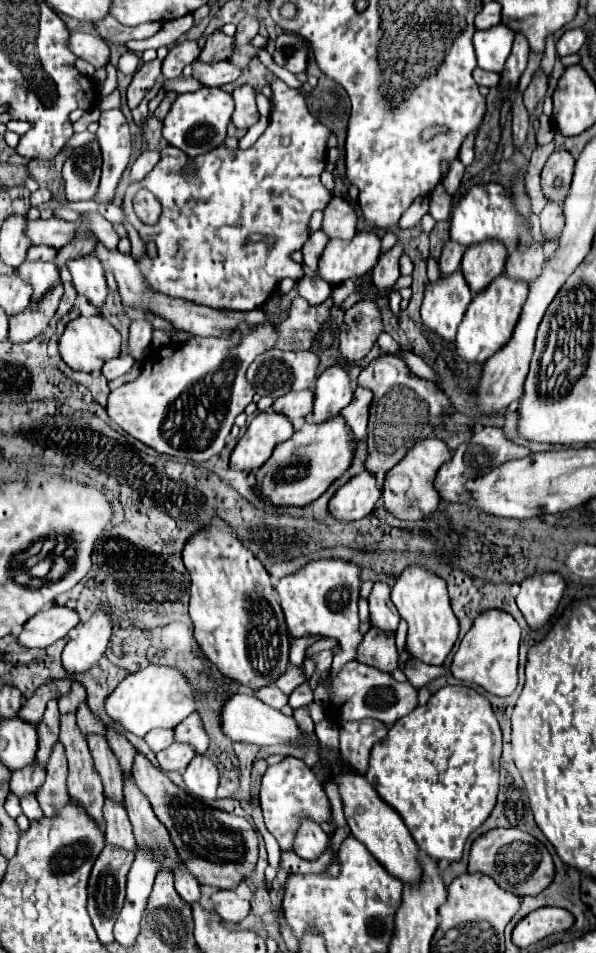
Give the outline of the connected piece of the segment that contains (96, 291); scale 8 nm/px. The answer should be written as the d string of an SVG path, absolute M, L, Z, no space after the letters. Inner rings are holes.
M87 255L75 261L67 263L71 275L73 275L73 285L79 295L83 295L95 309L101 309L107 297L107 283L105 283L105 273L101 263L97 261L95 255Z

